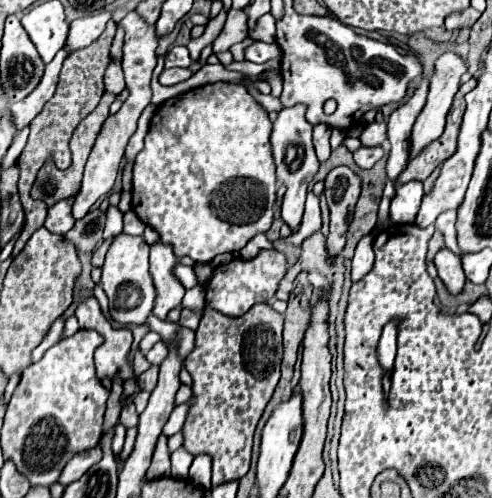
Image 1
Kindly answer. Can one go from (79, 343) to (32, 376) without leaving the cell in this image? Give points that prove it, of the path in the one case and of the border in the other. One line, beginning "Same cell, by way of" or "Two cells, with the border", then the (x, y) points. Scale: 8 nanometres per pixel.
Same cell, by way of (59, 367)

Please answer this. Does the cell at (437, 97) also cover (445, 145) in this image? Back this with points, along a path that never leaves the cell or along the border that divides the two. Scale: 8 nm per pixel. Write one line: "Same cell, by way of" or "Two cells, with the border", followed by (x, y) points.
Two cells, with the border (408, 162), (412, 161), (428, 144), (440, 138), (444, 133), (448, 112), (451, 110), (454, 96), (461, 85)

